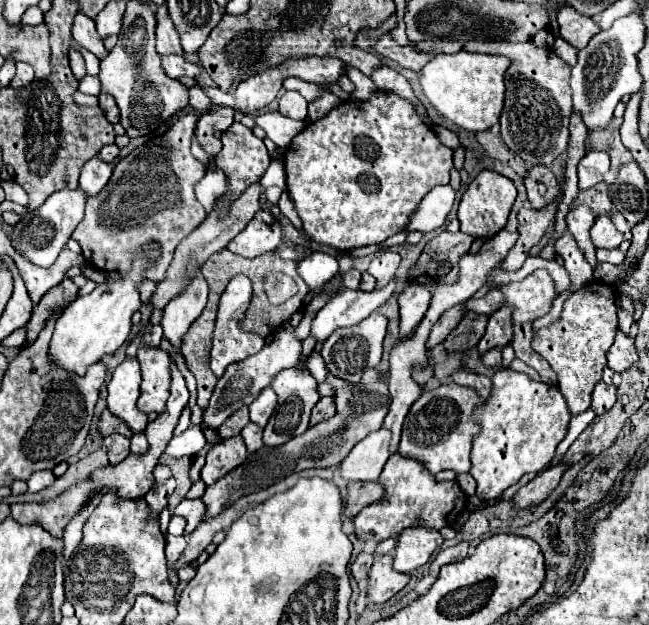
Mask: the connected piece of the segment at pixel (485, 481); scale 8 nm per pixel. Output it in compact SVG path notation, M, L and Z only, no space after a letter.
M506 368L494 374L490 398L472 412L472 420L480 424L480 432L474 436L470 474L478 484L476 496L492 500L524 474L542 470L554 458L558 444L568 432L570 412L558 386L536 382L522 372Z

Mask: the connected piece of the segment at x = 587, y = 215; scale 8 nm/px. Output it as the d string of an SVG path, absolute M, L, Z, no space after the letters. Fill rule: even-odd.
M576 206L574 210L570 210L568 212L568 216L566 216L566 224L568 224L568 230L574 234L574 238L576 238L576 242L578 242L578 248L584 252L584 256L586 256L586 260L592 264L592 268L596 266L596 248L594 248L594 244L592 244L592 240L590 240L590 228L592 228L592 224L594 224L594 220L596 220L596 216L594 216L594 212L588 208L588 206Z

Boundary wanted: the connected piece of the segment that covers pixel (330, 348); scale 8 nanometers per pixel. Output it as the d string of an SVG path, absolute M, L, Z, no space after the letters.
M372 312L368 318L364 318L360 324L350 326L350 328L340 328L336 330L324 344L322 344L322 358L326 362L326 368L348 380L348 382L360 382L362 374L366 370L372 370L380 364L382 360L382 340L386 336L386 328L388 328L388 318L380 312Z

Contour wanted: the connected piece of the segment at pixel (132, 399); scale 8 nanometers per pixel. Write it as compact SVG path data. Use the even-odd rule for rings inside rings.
M126 358L118 364L110 384L108 384L108 408L112 414L120 416L134 432L146 428L148 418L144 412L138 410L136 402L140 396L142 372L138 358Z

